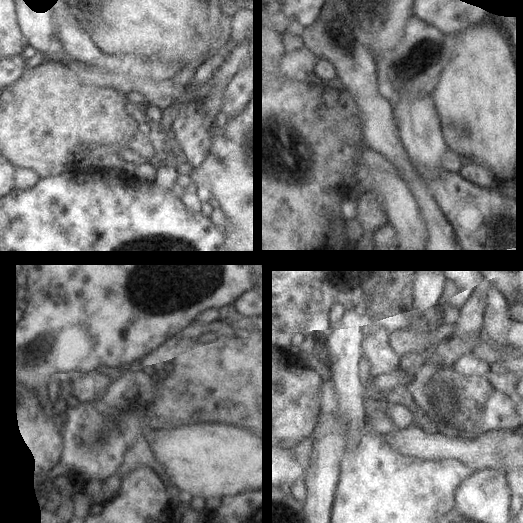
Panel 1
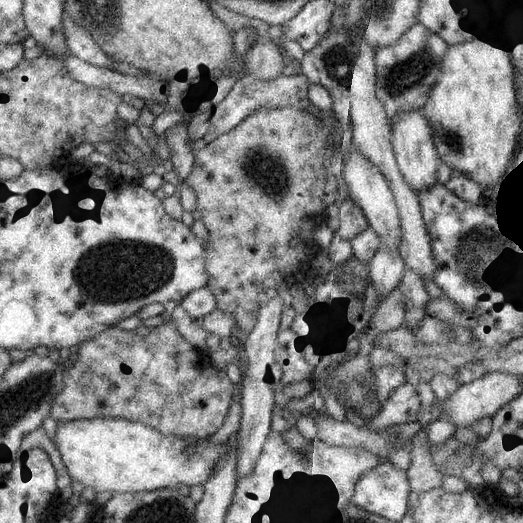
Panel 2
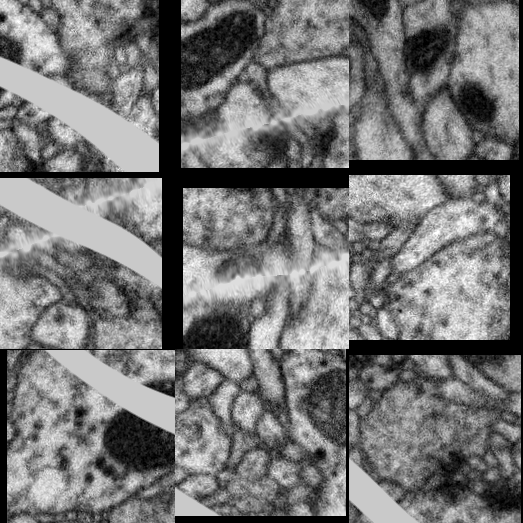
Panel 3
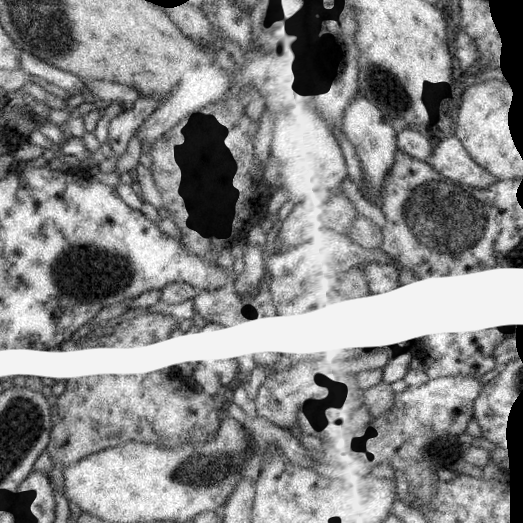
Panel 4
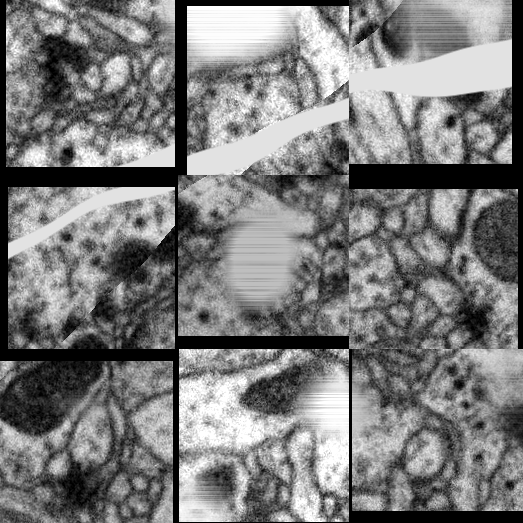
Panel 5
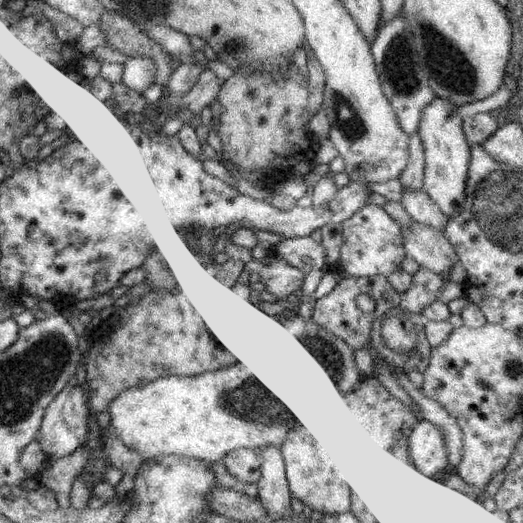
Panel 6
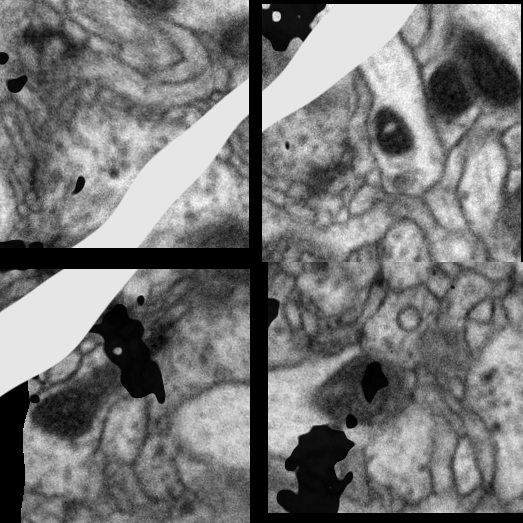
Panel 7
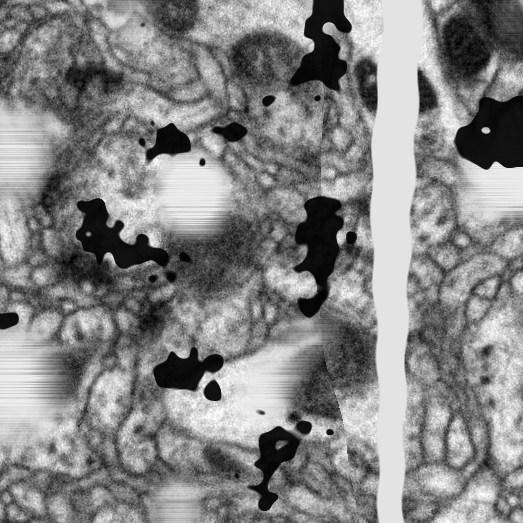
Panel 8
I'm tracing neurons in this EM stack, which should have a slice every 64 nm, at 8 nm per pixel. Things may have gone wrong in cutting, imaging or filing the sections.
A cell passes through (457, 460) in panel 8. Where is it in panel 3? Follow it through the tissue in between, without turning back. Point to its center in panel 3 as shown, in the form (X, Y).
(63, 326)

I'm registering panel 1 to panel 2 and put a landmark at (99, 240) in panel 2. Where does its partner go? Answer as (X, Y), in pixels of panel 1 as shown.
(121, 239)

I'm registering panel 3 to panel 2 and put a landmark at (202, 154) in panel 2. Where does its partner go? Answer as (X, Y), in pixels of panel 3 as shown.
(396, 287)

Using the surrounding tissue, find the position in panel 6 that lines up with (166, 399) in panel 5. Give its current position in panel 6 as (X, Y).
(137, 389)

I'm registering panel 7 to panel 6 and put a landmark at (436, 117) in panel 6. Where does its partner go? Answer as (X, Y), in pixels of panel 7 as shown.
(478, 131)

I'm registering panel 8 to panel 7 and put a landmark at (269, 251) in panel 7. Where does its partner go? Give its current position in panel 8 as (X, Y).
(252, 231)

